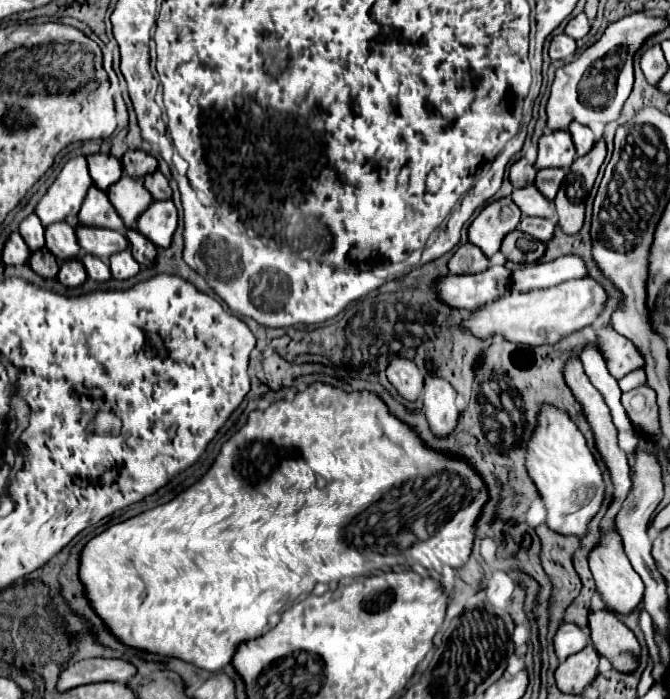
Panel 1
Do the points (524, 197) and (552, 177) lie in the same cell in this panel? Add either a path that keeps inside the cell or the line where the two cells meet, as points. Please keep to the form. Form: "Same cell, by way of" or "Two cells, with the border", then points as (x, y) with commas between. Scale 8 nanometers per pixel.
Two cells, with the border (534, 183), (535, 186), (539, 189), (539, 192), (541, 194), (544, 194), (544, 197), (547, 197), (549, 198), (549, 200), (552, 201)

